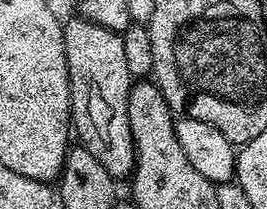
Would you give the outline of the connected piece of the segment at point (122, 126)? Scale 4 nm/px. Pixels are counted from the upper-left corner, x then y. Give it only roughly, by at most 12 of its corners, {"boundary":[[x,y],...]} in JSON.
{"boundary":[[75,16],[62,34],[77,140],[134,172],[122,34]]}

